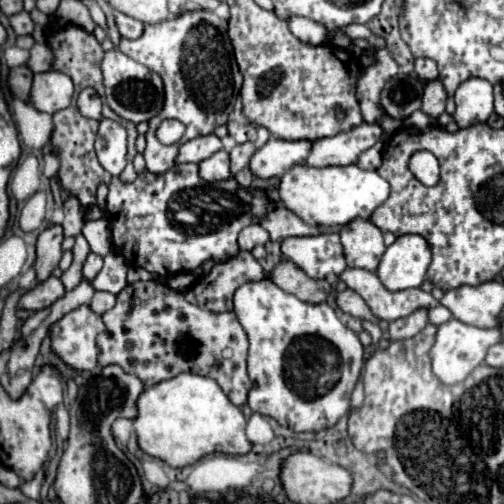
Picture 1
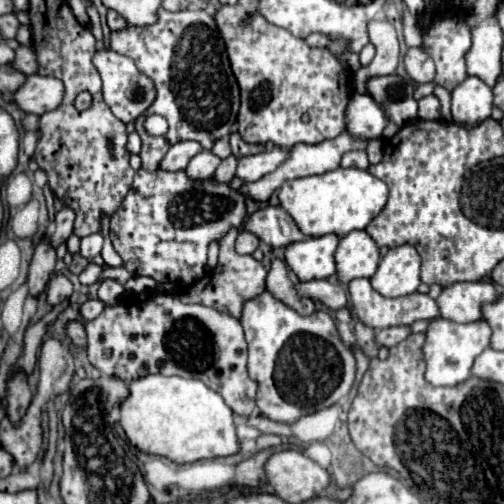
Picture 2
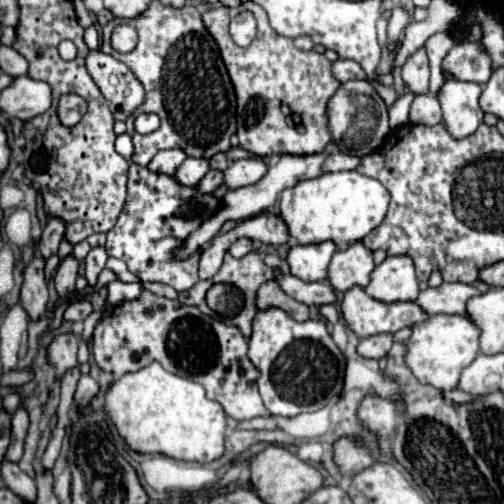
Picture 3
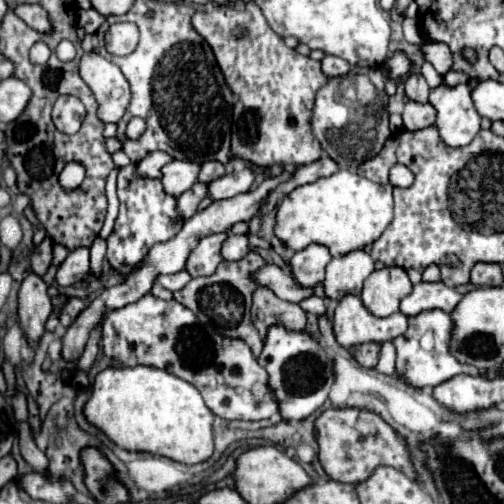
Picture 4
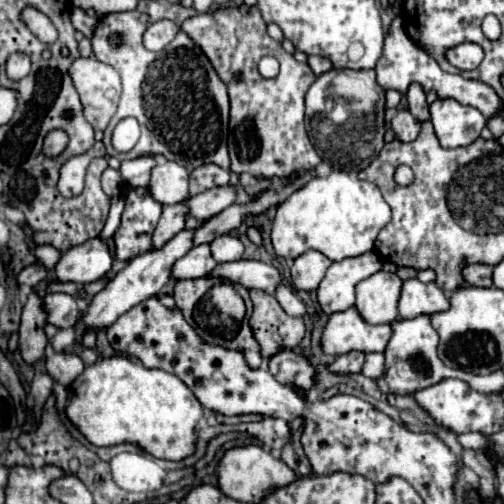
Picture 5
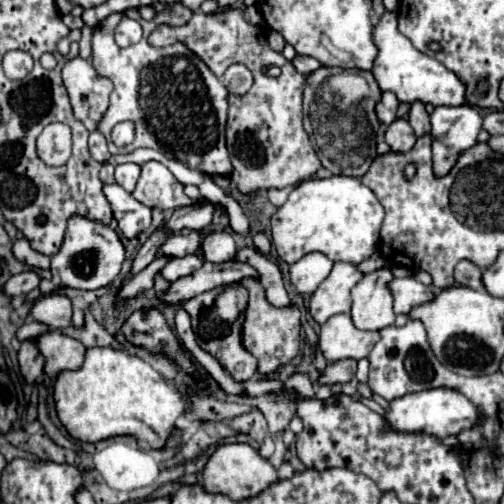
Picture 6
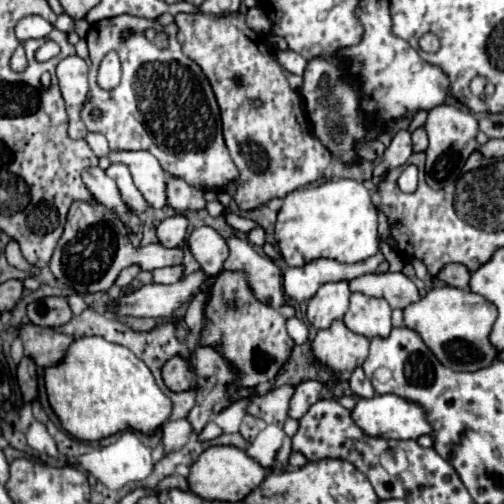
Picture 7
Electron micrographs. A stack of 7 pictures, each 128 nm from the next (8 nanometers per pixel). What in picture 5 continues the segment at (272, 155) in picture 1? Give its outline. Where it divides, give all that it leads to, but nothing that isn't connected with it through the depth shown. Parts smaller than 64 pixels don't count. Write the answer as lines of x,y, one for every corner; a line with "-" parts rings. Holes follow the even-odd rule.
218,186
210,188
206,192
200,192
188,200
190,216
198,220
208,220
216,214
220,214
224,208
236,202
236,188
234,186

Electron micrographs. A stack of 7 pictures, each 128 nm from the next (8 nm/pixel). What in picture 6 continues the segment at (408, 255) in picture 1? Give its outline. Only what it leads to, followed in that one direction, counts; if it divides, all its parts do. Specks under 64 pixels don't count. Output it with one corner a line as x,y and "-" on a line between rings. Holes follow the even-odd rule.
380,268
366,274
352,288
352,320
360,330
382,330
394,324
396,316
388,288
392,278
390,268

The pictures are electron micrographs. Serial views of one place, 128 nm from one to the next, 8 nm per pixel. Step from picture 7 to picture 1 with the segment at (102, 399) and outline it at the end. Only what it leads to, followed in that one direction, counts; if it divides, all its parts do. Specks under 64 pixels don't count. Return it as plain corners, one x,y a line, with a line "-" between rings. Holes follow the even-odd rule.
180,374
146,388
138,398
138,418
134,426
140,448
172,468
190,466
212,452
248,454
252,450
246,438
246,418
242,410
228,400
212,378
196,374

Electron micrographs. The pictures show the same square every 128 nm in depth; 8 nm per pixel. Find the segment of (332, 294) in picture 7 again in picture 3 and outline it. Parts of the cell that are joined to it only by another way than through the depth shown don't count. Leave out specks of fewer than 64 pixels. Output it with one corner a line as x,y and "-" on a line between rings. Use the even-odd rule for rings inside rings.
356,242
348,246
344,252
334,252
328,268
328,280
336,292
346,292
356,284
366,288
372,270
372,250
364,248
362,242

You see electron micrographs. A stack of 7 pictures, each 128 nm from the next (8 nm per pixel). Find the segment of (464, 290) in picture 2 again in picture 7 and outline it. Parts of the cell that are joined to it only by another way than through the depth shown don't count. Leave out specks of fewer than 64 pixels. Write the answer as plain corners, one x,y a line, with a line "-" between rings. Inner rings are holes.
400,272
358,276
356,280
350,280
350,290
362,292
366,296
386,298
392,308
402,308
402,310
420,300
416,284

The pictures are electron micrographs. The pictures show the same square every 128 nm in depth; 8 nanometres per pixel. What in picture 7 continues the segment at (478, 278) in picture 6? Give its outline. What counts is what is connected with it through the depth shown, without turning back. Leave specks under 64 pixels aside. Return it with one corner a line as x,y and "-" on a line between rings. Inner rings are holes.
448,264
444,270
440,270
438,280
448,286
456,286
456,288
466,290
470,284
470,270
464,264

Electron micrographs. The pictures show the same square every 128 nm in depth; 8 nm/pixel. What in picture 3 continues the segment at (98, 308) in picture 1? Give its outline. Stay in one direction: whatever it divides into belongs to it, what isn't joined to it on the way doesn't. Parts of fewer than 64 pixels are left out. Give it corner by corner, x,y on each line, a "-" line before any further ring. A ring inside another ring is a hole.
78,300
78,302
72,302
68,306
68,310
64,312
64,320
72,320
72,322
78,322
78,320
86,320
90,314
92,314
92,304
88,300

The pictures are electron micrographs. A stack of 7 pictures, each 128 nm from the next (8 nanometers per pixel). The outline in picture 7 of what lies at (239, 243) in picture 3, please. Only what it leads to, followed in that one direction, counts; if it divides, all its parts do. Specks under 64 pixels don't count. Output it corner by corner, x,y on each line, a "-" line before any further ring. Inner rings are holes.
210,226
196,228
190,234
188,244
190,244
194,258
198,260
200,268
206,274
220,274
224,270
222,264
228,258
228,244
218,230

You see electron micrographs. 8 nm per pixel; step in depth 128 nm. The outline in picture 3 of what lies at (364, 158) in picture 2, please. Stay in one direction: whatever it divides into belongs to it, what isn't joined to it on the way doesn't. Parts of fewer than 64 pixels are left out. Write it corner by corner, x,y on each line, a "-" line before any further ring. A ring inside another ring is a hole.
334,152
332,156
328,156
328,160
324,162
324,172
340,172
340,170
356,170
356,166
360,164
358,156
352,156
348,152

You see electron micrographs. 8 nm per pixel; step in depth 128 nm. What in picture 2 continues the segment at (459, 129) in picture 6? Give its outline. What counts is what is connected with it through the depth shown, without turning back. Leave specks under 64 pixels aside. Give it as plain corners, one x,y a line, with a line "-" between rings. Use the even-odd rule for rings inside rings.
468,76
452,92
452,118
462,126
476,126
490,118
494,108
492,88
486,86
480,78

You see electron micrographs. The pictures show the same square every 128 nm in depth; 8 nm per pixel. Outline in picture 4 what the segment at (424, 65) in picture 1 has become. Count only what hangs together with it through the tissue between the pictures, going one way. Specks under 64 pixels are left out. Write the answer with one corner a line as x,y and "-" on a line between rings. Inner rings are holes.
416,72
408,74
408,78
406,78
406,96
410,100
416,100
416,102
428,102
428,94
430,94
430,88
428,88
424,76
416,74

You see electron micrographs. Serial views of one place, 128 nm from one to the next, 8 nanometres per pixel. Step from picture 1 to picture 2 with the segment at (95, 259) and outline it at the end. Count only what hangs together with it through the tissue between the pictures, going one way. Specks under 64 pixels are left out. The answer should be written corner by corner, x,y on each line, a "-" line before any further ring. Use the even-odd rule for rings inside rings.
88,262
88,266
80,274
80,282
82,284
94,284
94,282
98,282
100,274
102,274
102,266
98,266
94,262

